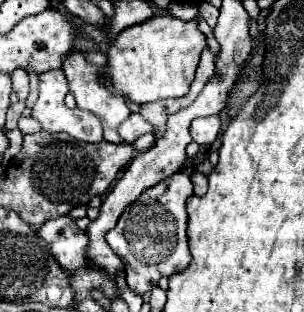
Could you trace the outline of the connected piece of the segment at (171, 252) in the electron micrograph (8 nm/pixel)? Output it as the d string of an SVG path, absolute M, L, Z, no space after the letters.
M174 173L168 179L160 181L156 187L150 187L128 207L116 227L108 231L106 241L112 247L112 251L122 259L126 269L126 281L128 287L144 295L146 291L152 291L152 287L158 285L160 277L170 277L178 271L184 271L190 263L190 251L188 251L188 237L186 237L186 199L192 195L192 181L188 173Z

